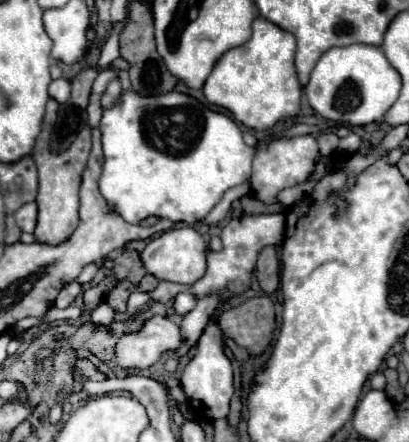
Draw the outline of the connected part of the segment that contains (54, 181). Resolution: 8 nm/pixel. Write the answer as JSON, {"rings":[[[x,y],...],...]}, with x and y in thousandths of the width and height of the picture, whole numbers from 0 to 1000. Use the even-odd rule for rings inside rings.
{"rings":[[[125,224],[115,233],[105,296],[90,310],[86,337],[76,346],[95,382],[95,441],[90,441],[95,495],[90,495],[90,518],[86,518],[86,541],[95,550],[149,550],[193,509],[193,423],[198,423],[198,396],[213,378],[218,342],[222,342],[222,287],[218,283],[198,292],[198,301],[188,305],[188,314],[174,324],[169,337],[130,342],[120,333],[120,314],[125,314],[134,260],[139,260],[139,233]]]}

